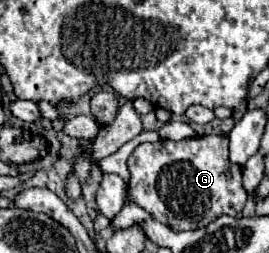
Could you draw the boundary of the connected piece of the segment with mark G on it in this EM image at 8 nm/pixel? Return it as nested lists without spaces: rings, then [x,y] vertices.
[[[201,135],[183,141],[157,141],[141,143],[131,153],[129,161],[129,193],[137,205],[141,205],[153,219],[169,225],[173,231],[207,227],[219,215],[239,215],[247,203],[247,191],[241,181],[241,165],[229,163],[229,141],[219,135]]]

